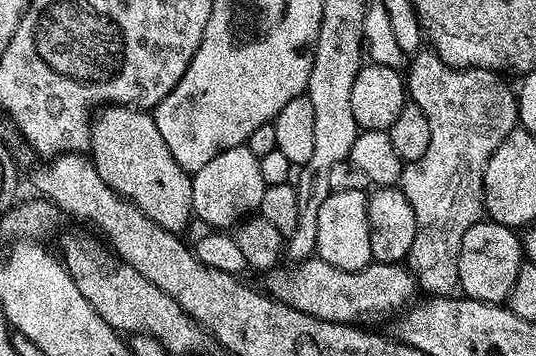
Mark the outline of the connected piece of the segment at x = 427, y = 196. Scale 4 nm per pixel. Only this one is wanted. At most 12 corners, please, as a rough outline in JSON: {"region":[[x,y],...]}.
{"region":[[431,49],[406,95],[430,145],[398,186],[416,218],[406,266],[457,290],[484,170],[518,125],[503,74]]}

